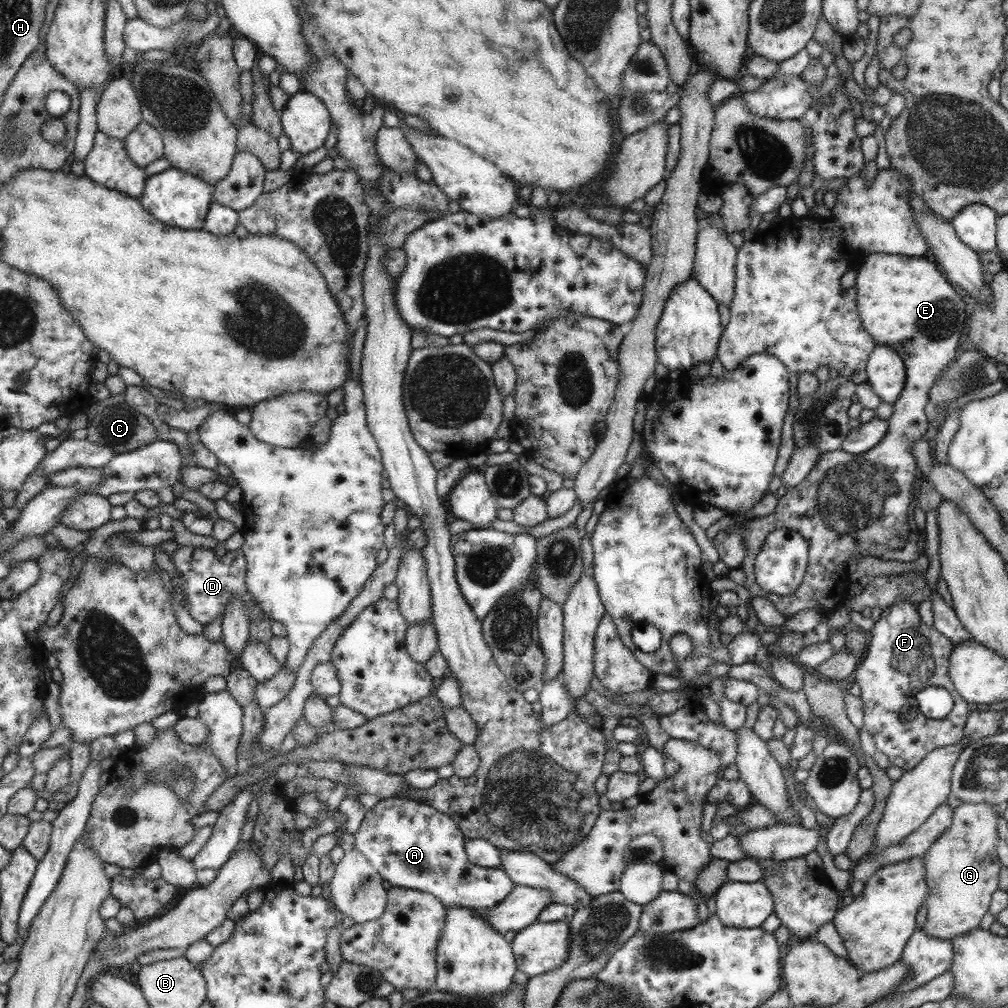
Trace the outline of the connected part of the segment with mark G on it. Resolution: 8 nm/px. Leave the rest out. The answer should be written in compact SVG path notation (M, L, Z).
M962 802L961 805L953 809L954 815L950 827L922 855L926 867L925 881L929 895L924 904L925 910L927 910L926 921L923 927L917 928L927 936L949 941L978 928L982 916L989 910L991 896L997 888L997 872L999 872L999 862L995 858L997 814L992 810L992 805L986 802L978 802L977 804Z

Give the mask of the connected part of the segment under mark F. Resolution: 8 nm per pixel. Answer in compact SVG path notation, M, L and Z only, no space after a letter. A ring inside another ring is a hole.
M897 599L891 607L882 610L880 617L869 630L869 644L866 644L865 657L857 663L853 671L853 683L859 686L858 697L863 701L865 732L875 741L875 749L884 754L890 766L908 771L917 766L929 752L945 746L959 744L961 732L966 726L965 718L969 714L967 701L959 696L950 679L949 666L951 641L933 627L921 623L917 610L907 599ZM927 686L941 687L952 696L953 706L945 719L934 721L919 712L915 694Z

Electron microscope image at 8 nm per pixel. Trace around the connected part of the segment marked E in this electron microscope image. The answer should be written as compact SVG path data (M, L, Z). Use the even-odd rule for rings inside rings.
M870 253L864 258L861 266L856 271L854 287L857 291L859 316L862 316L862 327L869 336L879 345L887 345L895 349L905 362L906 382L898 399L892 404L893 411L887 424L889 425L883 438L867 452L851 454L841 450L822 452L818 463L811 468L810 474L802 483L793 489L787 489L783 496L777 499L777 506L771 514L761 518L752 518L743 532L743 541L746 542L746 556L738 567L745 576L743 587L747 590L750 599L755 597L771 601L775 609L785 619L789 619L803 609L813 609L822 614L831 614L835 606L845 600L847 588L827 588L827 574L836 572L836 582L846 582L847 560L852 556L867 556L871 554L869 545L879 545L889 550L901 550L908 542L909 524L907 512L911 502L911 488L915 477L915 458L912 444L917 442L927 430L925 417L925 404L929 401L929 390L934 384L939 372L944 370L949 360L955 354L955 346L959 342L961 330L965 326L965 308L963 300L945 280L944 274L937 270L929 258L909 258L909 256L892 255L891 253ZM776 529L788 529L797 532L808 546L808 565L802 578L802 583L795 588L795 593L781 597L765 592L759 588L754 578L754 558L766 540L767 534Z

